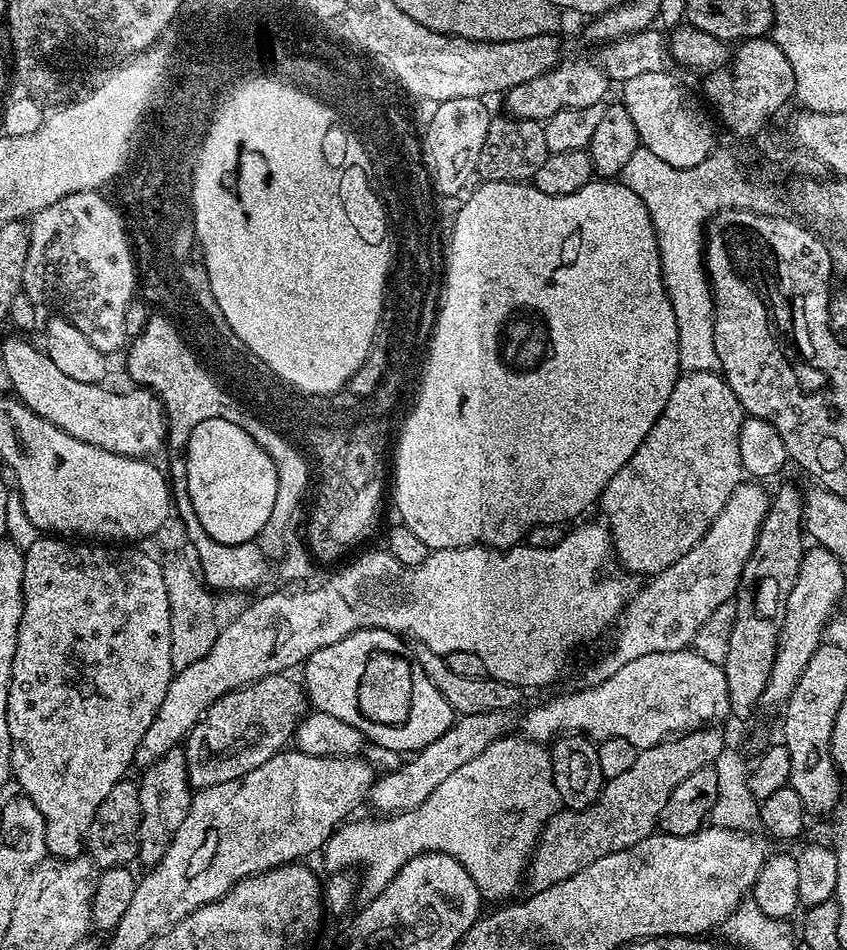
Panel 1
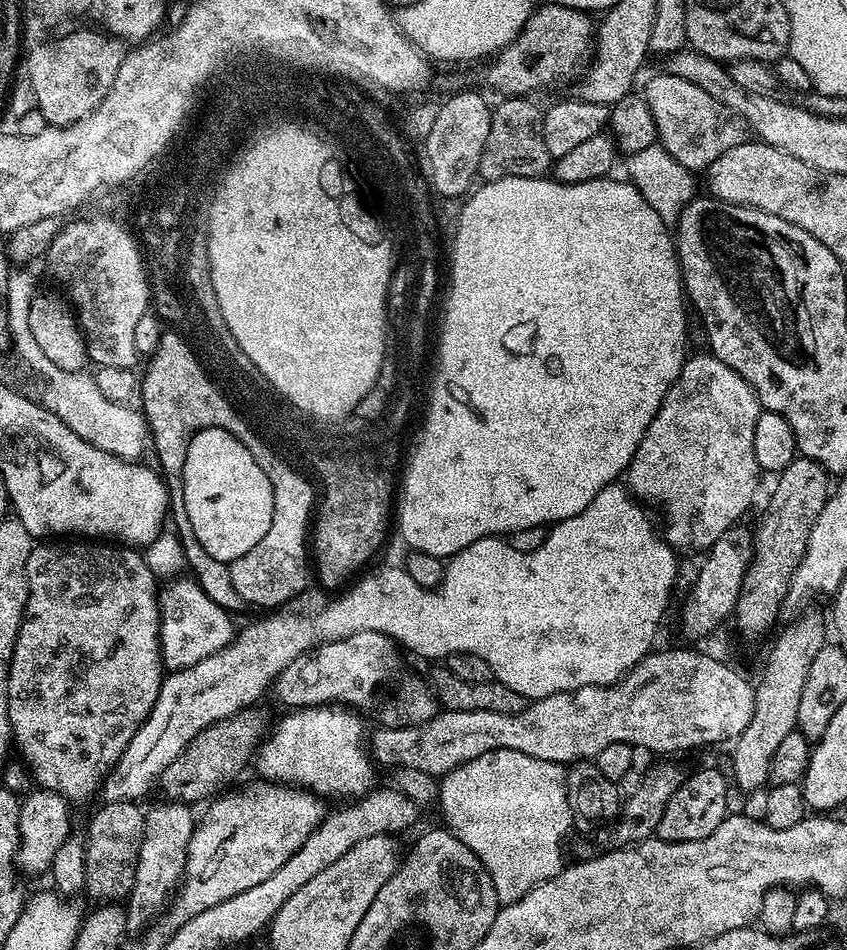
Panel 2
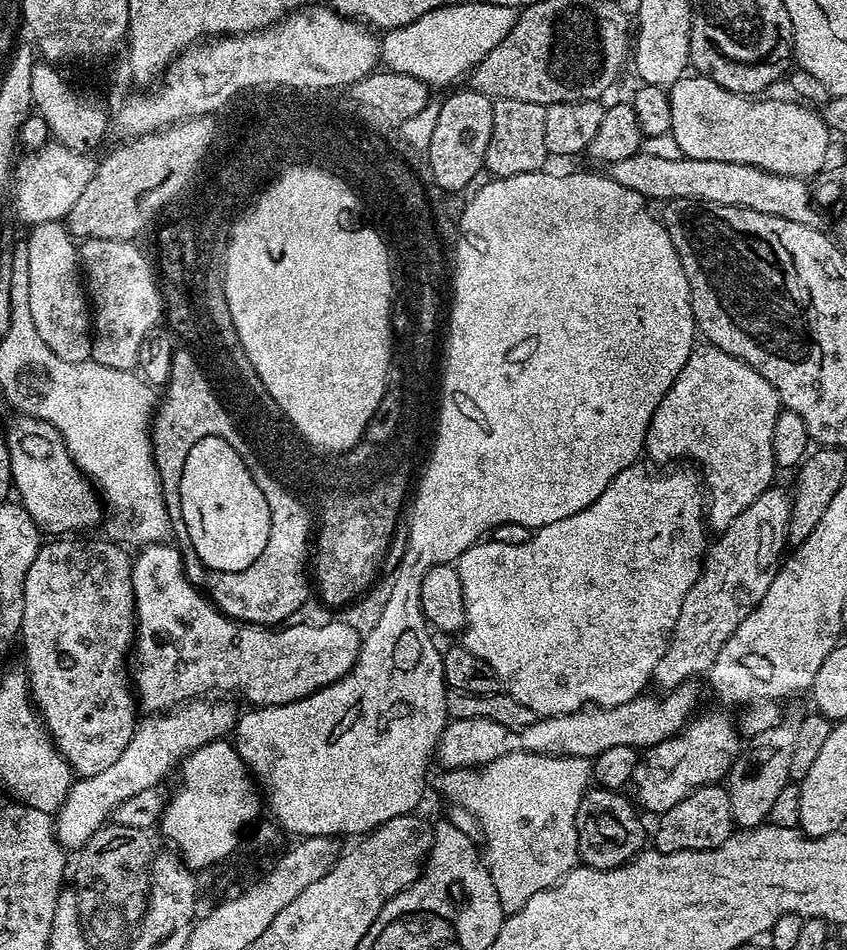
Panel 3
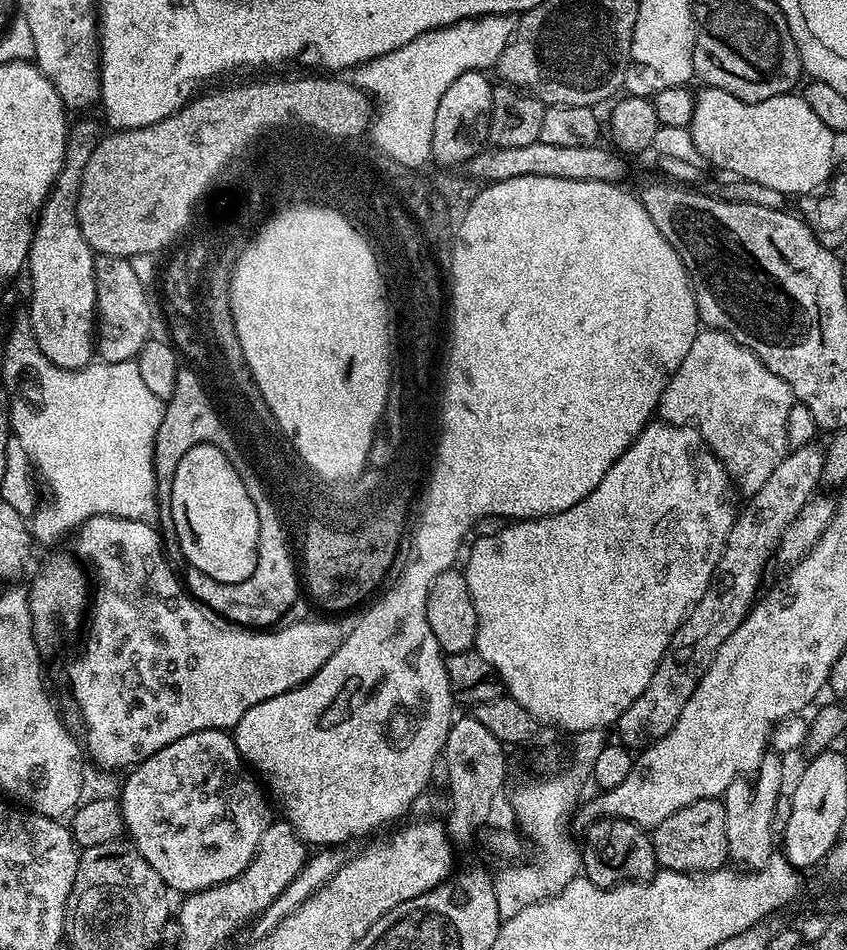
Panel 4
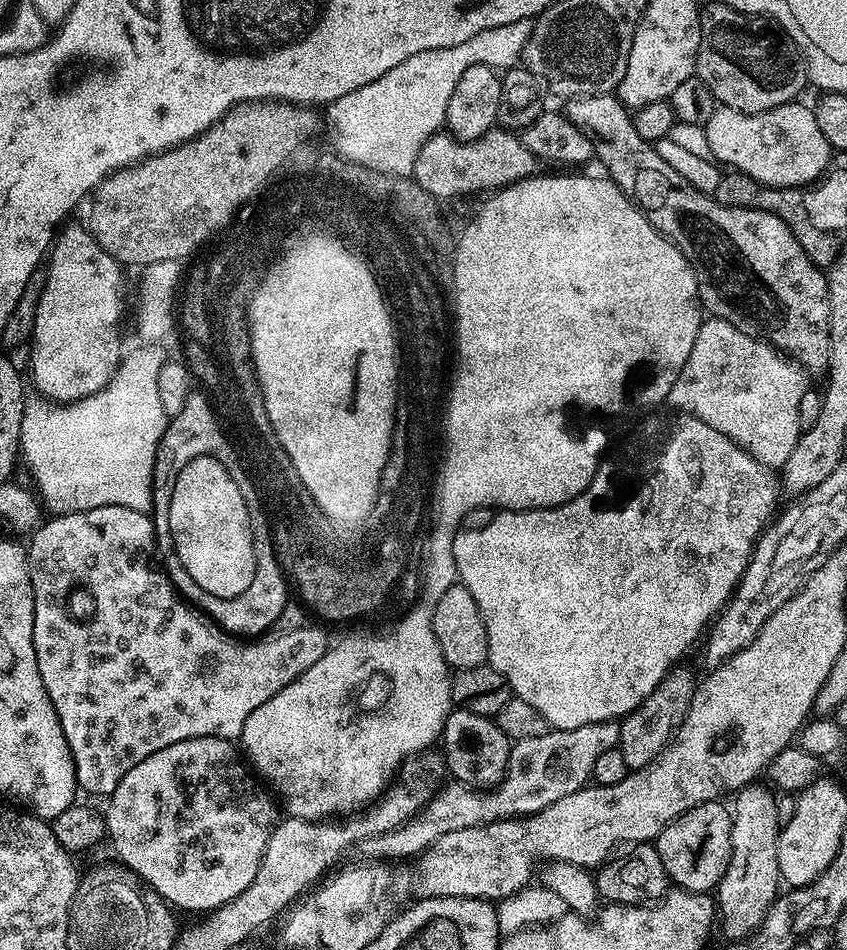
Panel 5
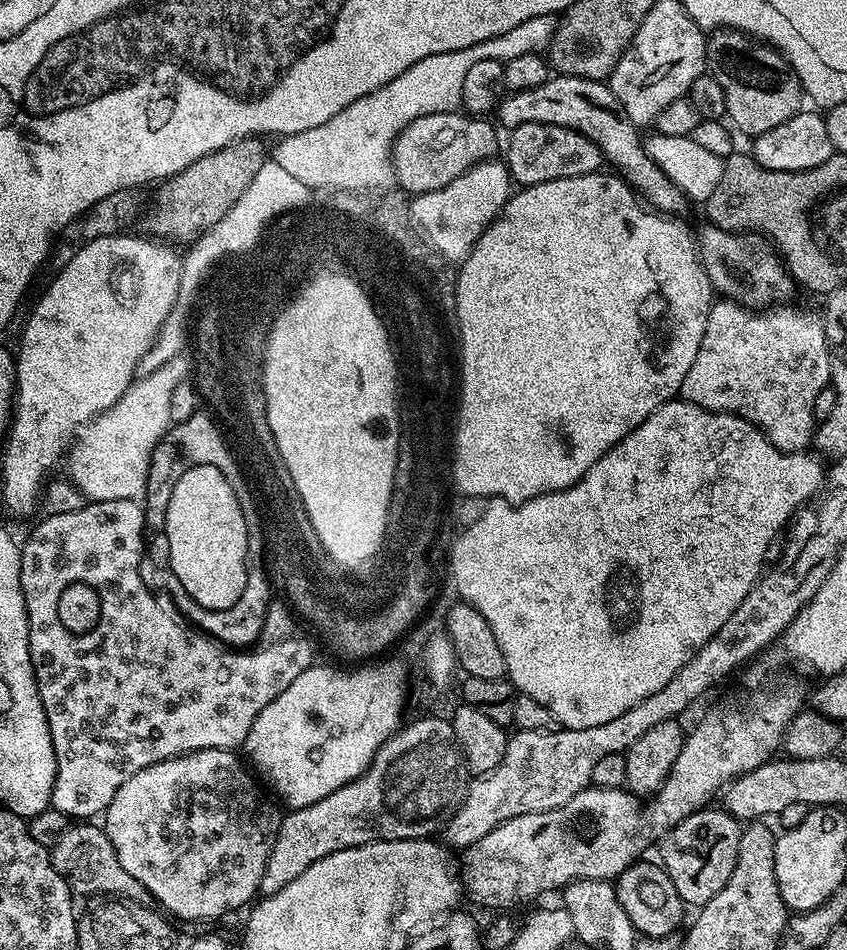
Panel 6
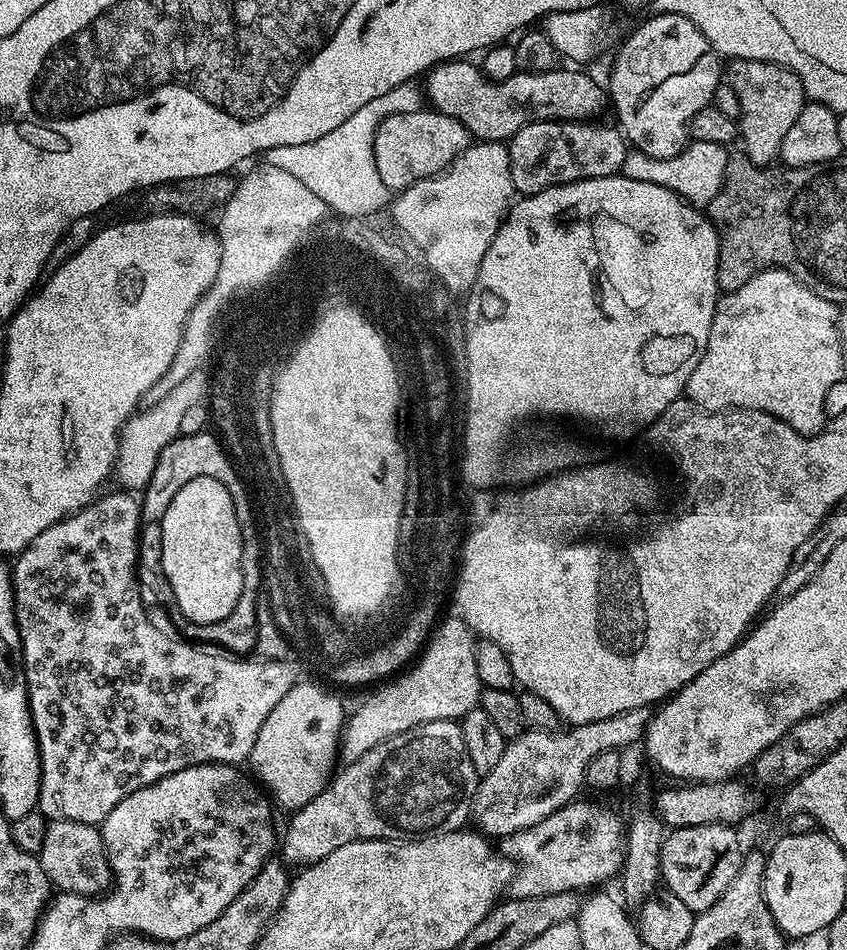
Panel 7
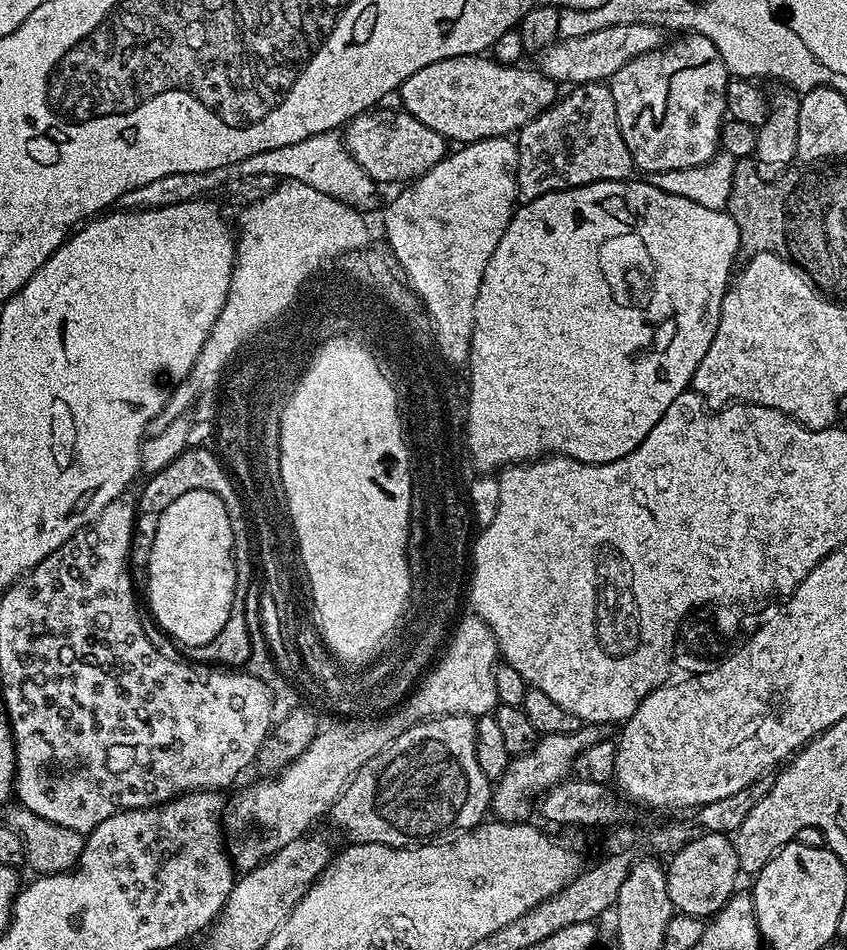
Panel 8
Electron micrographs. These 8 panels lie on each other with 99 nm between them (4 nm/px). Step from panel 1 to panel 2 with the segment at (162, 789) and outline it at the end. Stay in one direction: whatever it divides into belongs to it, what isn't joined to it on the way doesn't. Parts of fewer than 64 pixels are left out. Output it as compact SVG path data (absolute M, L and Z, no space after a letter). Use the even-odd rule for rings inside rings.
M159 802L144 812L142 850L138 850L138 870L134 870L134 886L126 897L128 931L140 934L165 911L184 878L188 843L194 827L193 809L186 804Z

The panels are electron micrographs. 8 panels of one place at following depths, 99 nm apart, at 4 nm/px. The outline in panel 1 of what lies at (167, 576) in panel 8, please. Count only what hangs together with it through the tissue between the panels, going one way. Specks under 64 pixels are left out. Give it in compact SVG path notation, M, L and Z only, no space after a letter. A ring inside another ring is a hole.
M209 418L201 422L192 436L192 496L196 500L198 519L214 538L223 544L246 544L255 541L270 514L274 510L274 498L278 494L278 474L274 470L272 452L255 440L253 433L232 428L226 418Z

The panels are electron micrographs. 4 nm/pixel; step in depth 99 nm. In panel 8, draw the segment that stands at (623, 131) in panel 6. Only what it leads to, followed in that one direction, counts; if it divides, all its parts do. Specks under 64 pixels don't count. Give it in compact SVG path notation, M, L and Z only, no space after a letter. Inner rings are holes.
M487 55L455 56L442 62L430 62L430 66L422 66L415 74L410 74L406 82L398 89L399 107L409 112L418 122L430 126L430 130L438 130L445 140L463 146L473 144L475 140L485 140L495 136L511 137L519 133L534 118L541 116L546 109L552 107L558 99L557 81L551 80L535 67L499 64Z

